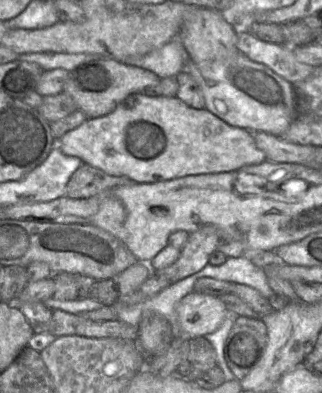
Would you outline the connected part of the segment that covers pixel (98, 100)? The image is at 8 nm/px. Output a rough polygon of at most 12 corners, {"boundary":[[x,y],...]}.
{"boundary":[[102,58],[69,72],[63,93],[89,118],[161,80]]}

